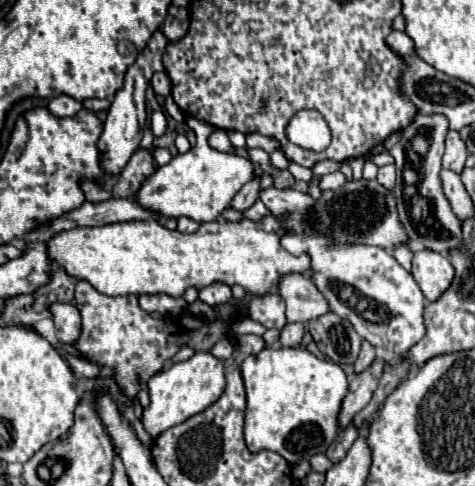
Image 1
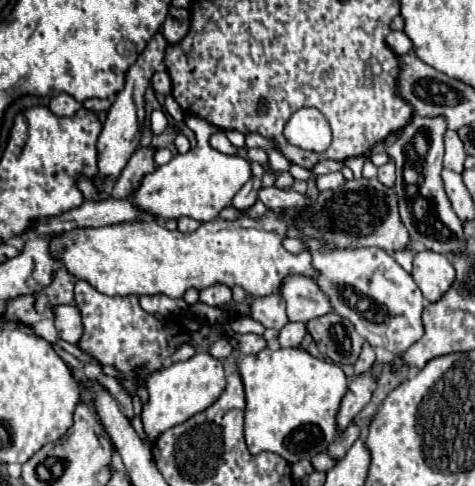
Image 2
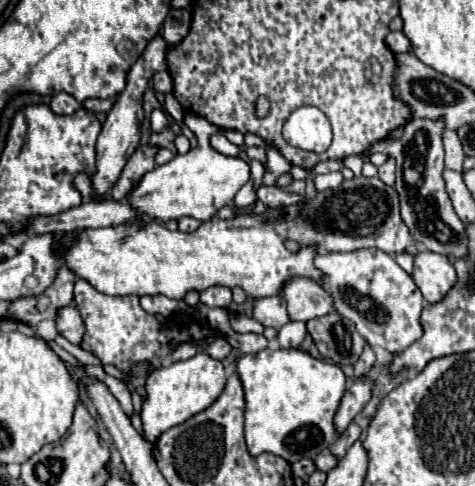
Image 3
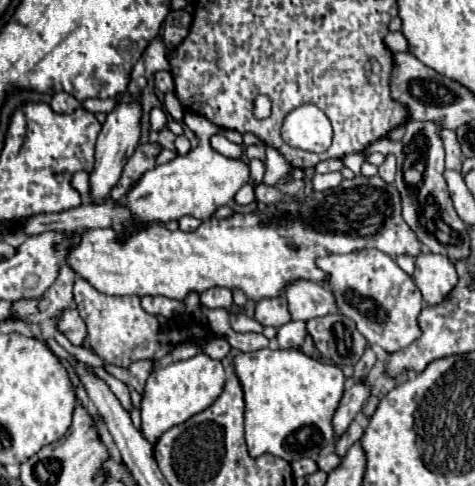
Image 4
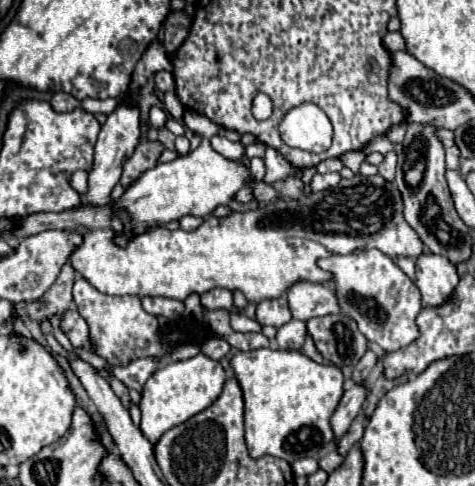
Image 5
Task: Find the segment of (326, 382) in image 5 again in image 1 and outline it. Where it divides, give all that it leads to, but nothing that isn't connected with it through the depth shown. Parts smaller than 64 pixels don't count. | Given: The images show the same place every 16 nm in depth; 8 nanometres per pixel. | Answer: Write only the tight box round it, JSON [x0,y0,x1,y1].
[240,348,348,464]

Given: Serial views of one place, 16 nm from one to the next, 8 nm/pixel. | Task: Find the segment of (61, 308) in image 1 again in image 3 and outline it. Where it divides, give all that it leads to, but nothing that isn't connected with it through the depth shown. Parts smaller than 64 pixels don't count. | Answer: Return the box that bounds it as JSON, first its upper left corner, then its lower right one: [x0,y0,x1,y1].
[56,306,84,344]

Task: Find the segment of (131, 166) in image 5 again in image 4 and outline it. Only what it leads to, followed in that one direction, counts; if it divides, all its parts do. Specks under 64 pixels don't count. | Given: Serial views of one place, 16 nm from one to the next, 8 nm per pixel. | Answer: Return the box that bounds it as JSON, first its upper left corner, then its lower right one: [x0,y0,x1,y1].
[110,144,162,200]

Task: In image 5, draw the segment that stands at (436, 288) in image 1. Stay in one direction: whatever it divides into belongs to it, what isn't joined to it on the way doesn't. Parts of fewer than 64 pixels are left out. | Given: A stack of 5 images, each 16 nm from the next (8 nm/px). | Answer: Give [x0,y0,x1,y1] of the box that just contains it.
[416,252,458,306]

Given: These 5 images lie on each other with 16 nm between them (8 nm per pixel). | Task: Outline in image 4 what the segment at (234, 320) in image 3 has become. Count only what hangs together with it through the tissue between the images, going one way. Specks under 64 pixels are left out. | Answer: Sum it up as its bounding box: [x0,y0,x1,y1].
[230,313,264,333]

